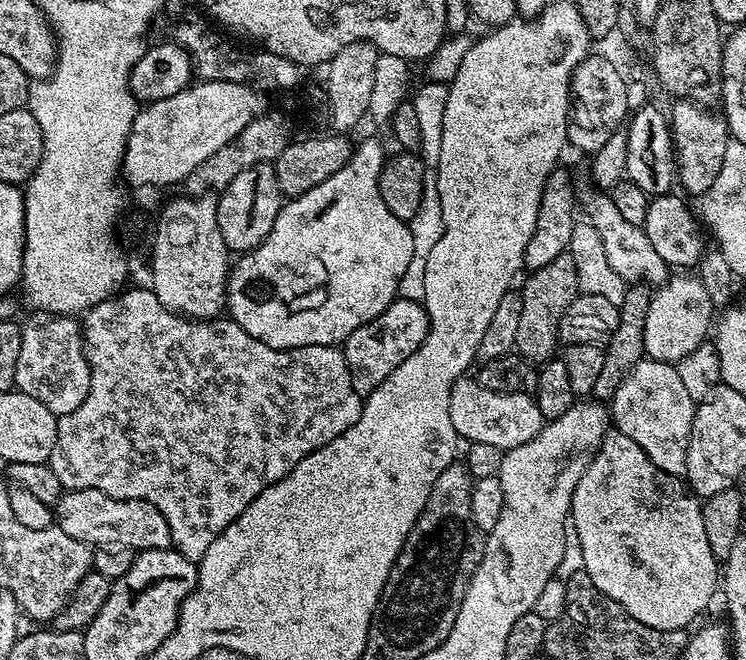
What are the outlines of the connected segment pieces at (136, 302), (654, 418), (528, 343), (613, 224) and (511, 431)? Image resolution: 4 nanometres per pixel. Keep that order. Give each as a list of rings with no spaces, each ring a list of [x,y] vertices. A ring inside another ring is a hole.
[[[151,287],[130,288],[121,291],[117,295],[108,297],[108,299],[102,302],[98,302],[93,308],[83,313],[82,335],[84,351],[87,352],[89,370],[92,372],[89,393],[86,394],[85,401],[73,413],[68,413],[62,417],[62,434],[57,435],[56,449],[50,454],[47,463],[54,470],[54,474],[58,474],[62,478],[65,485],[74,486],[78,490],[102,490],[102,494],[110,494],[110,498],[141,500],[142,502],[150,502],[150,506],[158,506],[158,510],[162,510],[162,514],[170,526],[172,542],[176,551],[181,552],[187,560],[199,562],[206,554],[206,550],[210,550],[210,542],[214,542],[214,538],[218,538],[218,534],[222,534],[222,530],[226,530],[226,526],[230,526],[230,522],[234,522],[239,518],[242,510],[246,510],[246,506],[250,506],[250,502],[254,502],[254,498],[258,498],[258,494],[262,494],[264,488],[269,488],[271,484],[278,482],[286,474],[290,474],[290,470],[294,470],[294,466],[298,466],[298,462],[302,462],[302,458],[306,458],[314,450],[326,446],[334,438],[342,436],[347,428],[354,426],[354,422],[358,422],[362,407],[362,397],[356,393],[354,386],[350,382],[350,370],[346,366],[346,358],[344,357],[343,351],[335,344],[327,344],[326,346],[302,346],[301,348],[290,349],[271,348],[270,346],[266,346],[266,342],[258,342],[258,338],[250,338],[250,334],[246,334],[246,330],[242,330],[242,326],[238,326],[230,318],[221,319],[219,321],[219,323],[221,322],[219,328],[216,322],[193,320],[187,316],[181,316],[178,312],[171,312],[166,306],[162,306],[162,302],[158,302],[158,298],[152,293]]]
[[[645,358],[632,367],[622,386],[618,386],[613,394],[610,420],[615,431],[626,434],[626,438],[634,438],[634,442],[646,450],[646,458],[650,458],[654,466],[666,470],[672,476],[683,477],[696,405],[681,381],[676,364]]]
[[[563,252],[554,262],[546,262],[546,266],[529,271],[528,281],[520,292],[522,298],[522,319],[518,325],[518,338],[515,351],[525,358],[537,358],[541,361],[553,359],[558,352],[558,326],[562,322],[562,314],[566,314],[570,302],[581,295],[578,286],[578,269],[574,266],[571,254]],[[557,348],[557,352],[556,352]]]
[[[591,190],[592,192],[581,191],[578,196],[578,204],[586,215],[587,223],[598,230],[598,238],[602,238],[602,247],[606,250],[606,258],[610,266],[618,270],[618,274],[626,282],[643,282],[649,286],[659,286],[668,279],[670,269],[662,257],[650,246],[650,238],[646,238],[643,227],[638,224],[626,222],[618,209],[614,207],[611,195],[604,190]]]
[[[461,378],[450,390],[450,422],[454,422],[454,430],[461,441],[468,444],[486,442],[486,446],[498,446],[507,450],[514,446],[522,446],[522,442],[530,442],[543,430],[546,423],[535,399],[529,393],[495,392],[486,390],[479,379]]]

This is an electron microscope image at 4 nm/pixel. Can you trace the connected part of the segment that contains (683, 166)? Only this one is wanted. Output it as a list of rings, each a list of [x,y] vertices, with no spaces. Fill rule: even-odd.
[[[676,100],[671,105],[670,127],[679,187],[681,184],[689,197],[692,195],[693,198],[699,198],[706,190],[710,190],[714,178],[718,178],[718,170],[722,170],[722,157],[726,154],[730,139],[728,121],[711,107],[689,100]]]

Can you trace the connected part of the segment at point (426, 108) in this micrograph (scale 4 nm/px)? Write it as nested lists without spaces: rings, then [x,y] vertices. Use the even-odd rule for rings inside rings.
[[[425,82],[420,89],[415,89],[414,95],[411,97],[414,110],[418,113],[418,127],[422,133],[422,142],[418,149],[418,155],[424,161],[424,193],[422,194],[422,202],[418,205],[418,214],[414,214],[412,220],[407,221],[410,234],[414,238],[414,258],[410,262],[410,266],[406,270],[406,274],[402,274],[400,279],[400,290],[398,293],[401,300],[418,300],[423,301],[426,294],[426,258],[430,258],[430,250],[434,250],[438,238],[442,238],[442,230],[444,229],[444,215],[442,214],[442,202],[438,198],[438,190],[436,189],[436,173],[435,170],[438,166],[438,154],[442,150],[442,118],[446,114],[446,98],[448,97],[448,84],[447,83],[433,83]]]

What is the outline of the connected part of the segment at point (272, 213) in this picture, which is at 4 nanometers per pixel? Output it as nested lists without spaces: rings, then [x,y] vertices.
[[[271,163],[255,164],[234,177],[219,193],[216,202],[218,230],[222,230],[222,238],[229,253],[253,252],[264,241],[266,234],[270,234],[274,218],[278,218],[281,207],[282,193],[278,186],[276,169]]]

